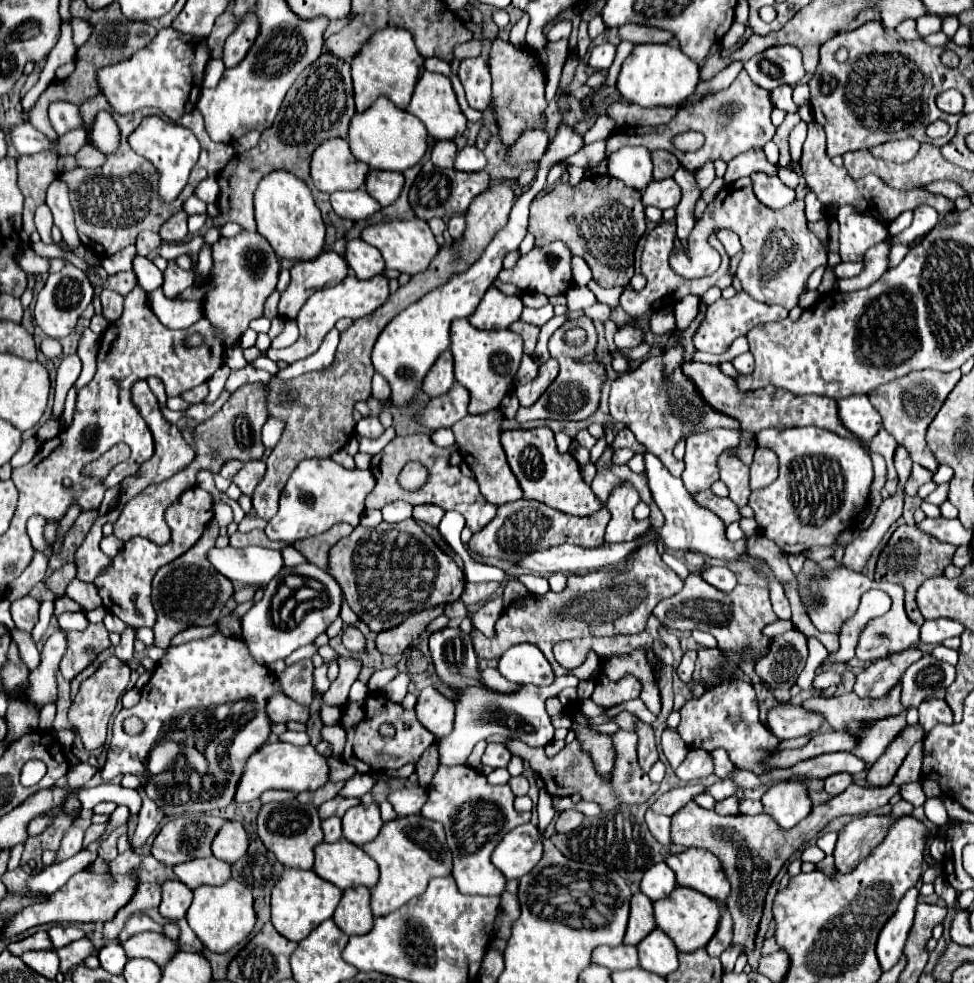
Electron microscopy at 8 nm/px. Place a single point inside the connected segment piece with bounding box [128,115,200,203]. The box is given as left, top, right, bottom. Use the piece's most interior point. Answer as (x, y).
(173, 150)

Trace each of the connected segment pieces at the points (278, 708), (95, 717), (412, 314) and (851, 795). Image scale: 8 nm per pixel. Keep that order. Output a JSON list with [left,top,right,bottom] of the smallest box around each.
[[268,693,310,723],[68,657,130,751],[372,123,584,409],[672,783,900,957]]

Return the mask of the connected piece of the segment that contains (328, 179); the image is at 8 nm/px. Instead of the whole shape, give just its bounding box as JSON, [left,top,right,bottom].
[312,139,366,193]

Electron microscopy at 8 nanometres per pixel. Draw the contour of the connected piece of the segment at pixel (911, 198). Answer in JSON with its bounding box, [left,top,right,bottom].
[800,121,954,225]

